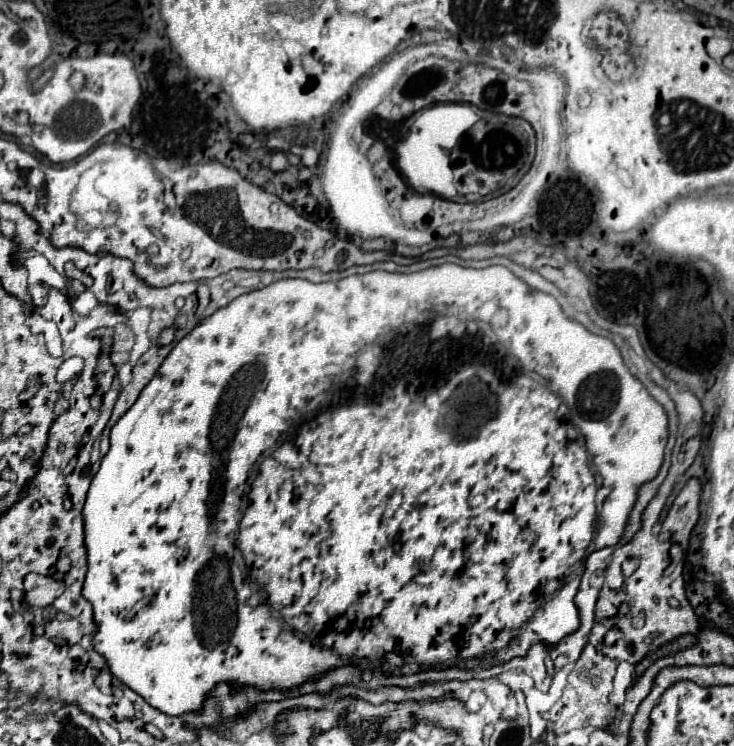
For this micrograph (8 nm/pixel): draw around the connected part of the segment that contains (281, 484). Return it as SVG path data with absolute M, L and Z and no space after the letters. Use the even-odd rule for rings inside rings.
M446 262L446 264L440 264L440 266L430 266L430 268L424 268L424 270L418 270L418 272L412 272L412 274L400 274L400 272L384 272L384 270L374 270L374 272L366 272L366 274L354 274L354 276L348 276L348 278L342 278L342 280L338 280L338 282L322 282L322 284L312 284L312 282L308 282L308 280L298 280L298 278L284 278L284 280L278 280L278 282L274 282L274 284L270 284L270 286L264 286L264 288L260 288L260 290L252 290L252 292L248 292L248 294L246 294L246 296L240 296L240 298L236 298L236 300L234 300L234 302L230 302L230 304L228 304L228 306L224 306L224 308L220 308L220 310L218 310L218 312L214 312L214 314L212 314L212 316L208 316L208 318L202 318L202 320L200 320L200 324L198 324L198 326L196 326L196 328L194 328L194 330L192 330L192 332L190 332L190 334L186 334L186 336L184 336L184 338L182 338L182 340L180 340L180 342L178 342L178 344L176 344L176 346L174 346L174 348L172 348L172 352L170 352L170 354L168 354L168 358L166 358L166 360L164 360L164 364L162 364L162 366L160 366L160 368L158 368L158 372L156 372L156 376L154 376L154 378L152 378L152 380L150 380L150 384L148 384L148 386L146 386L146 388L144 388L144 390L142 390L142 392L140 392L140 396L138 396L138 400L136 400L136 402L134 402L134 404L132 404L132 408L130 408L130 410L128 410L128 412L126 412L126 414L124 414L124 416L122 416L122 418L120 418L120 420L118 420L118 422L116 422L116 424L114 424L114 428L112 428L112 434L110 434L110 450L108 450L108 454L106 454L106 456L104 456L104 458L102 458L102 464L100 464L100 470L98 470L98 474L96 474L96 476L94 476L94 478L92 478L92 484L90 484L90 490L88 490L88 498L86 498L86 504L84 504L84 512L82 512L82 514L84 514L84 536L86 536L86 538L84 538L84 544L86 544L86 552L88 552L88 572L86 572L86 580L84 580L84 588L82 588L82 596L84 596L84 598L86 598L86 600L88 600L88 602L90 602L90 604L92 604L92 606L94 606L94 624L96 624L96 628L98 628L98 630L96 630L96 634L94 634L94 638L92 638L92 644L94 644L94 650L96 650L96 652L98 652L98 654L102 654L102 656L104 656L104 658L106 658L106 662L108 662L108 668L110 668L110 672L112 672L112 676L116 676L116 678L118 678L118 680L120 680L120 682L122 682L122 684L126 684L126 686L128 686L128 688L132 688L132 690L134 690L134 692L136 692L136 694L140 694L140 696L142 696L142 698L144 698L144 700L146 700L146 702L150 702L150 706L154 706L154 708L156 708L156 710L162 710L162 712L164 712L164 714L170 714L170 716L178 716L178 714L188 714L188 712L196 712L196 714L200 714L200 712L202 712L202 710L204 710L204 702L206 702L206 700L208 700L208 698L210 698L210 694L212 694L212 688L214 688L214 686L216 686L216 684L220 684L220 682L226 682L226 684L228 684L228 686L230 686L230 692L232 692L232 694L236 694L236 692L238 692L238 690L242 690L242 686L256 686L256 688L260 688L260 690L280 690L280 692L286 692L286 690L292 690L292 688L298 688L298 686L302 686L302 682L308 682L308 680L310 680L310 678L318 678L318 674L326 674L326 670L334 670L334 668L336 668L336 667L342 667L342 666L346 666L346 665L348 665L348 664L350 664L350 662L374 662L374 666L382 666L382 674L386 674L386 676L390 676L390 674L394 674L394 676L406 676L406 674L414 674L414 672L412 672L412 662L416 662L416 664L422 664L422 666L436 666L436 668L450 668L450 666L454 666L454 664L456 664L456 662L462 662L462 660L465 660L465 661L466 661L466 662L465 662L465 665L464 665L464 667L465 667L465 668L467 668L467 669L473 669L473 670L475 670L475 671L478 671L478 670L480 670L480 669L486 669L486 668L489 668L489 667L491 667L491 666L493 666L493 665L496 665L496 664L504 664L504 663L506 663L506 662L508 662L508 661L510 661L510 660L511 660L511 659L512 659L512 658L514 658L514 657L522 657L522 656L525 656L525 655L526 655L526 653L527 653L527 652L528 652L528 648L530 648L530 646L532 646L532 644L536 644L536 642L542 642L542 644L544 644L544 646L546 646L546 648L554 648L554 646L558 646L558 644L560 644L560 642L562 642L562 638L566 638L566 636L568 636L568 634L572 634L572 632L576 632L576 630L578 630L578 628L580 628L580 614L578 614L578 606L576 606L576 604L574 604L574 596L576 596L576 592L578 592L578 586L564 586L564 584L566 584L566 582L568 582L568 578L570 578L570 574L572 574L572 566L574 566L574 564L578 564L578 562L582 562L582 560L586 560L586 556L588 556L588 554L590 554L590 552L588 552L588 550L590 550L590 542L592 542L592 538L594 538L594 530L596 530L596 516L598 516L598 530L596 530L596 538L594 538L594 544L596 544L596 548L606 548L606 546L616 546L616 544L618 544L618 542L620 542L620 538L622 538L622 534L624 534L624 528L626 528L626 524L628 524L628 516L630 516L630 510L632 510L632 508L634 508L634 504L636 504L636 500L638 500L638 490L640 490L640 486L642 486L642 484L646 484L646 482L650 482L650 480L654 480L654 478L656 478L656 476L658 476L658 472L660 472L660 466L662 466L662 460L664 460L664 448L666 448L666 442L668 442L668 434L670 434L670 432L668 432L668 416L666 416L666 410L664 410L664 406L662 406L662 404L658 404L658 402L656 402L656 400L654 400L654 398L652 398L652 396L650 396L650 394L648 394L648 390L646 390L646 388L644 388L644 384L642 384L642 382L640 382L640 380L638 380L638 378L634 378L634 376L632 376L632 374L630 374L630 372L628 372L628 368L626 368L626 366L624 366L624 360L622 360L622 354L620 354L620 350L618 350L618 346L616 346L616 344L614 344L614 342L612 342L612 340L610 340L610 338L604 338L604 336L598 336L598 334L592 334L592 332L590 332L590 330L586 330L586 328L584 328L584 326L582 326L582 324L580 324L580 322L576 322L576 320L572 320L572 318L568 318L568 316L566 316L566 314L564 314L564 310L562 310L562 308L560 308L560 304L558 304L558 302L556 302L556 298L554 298L554 296L550 296L550 294L546 294L546 292L540 292L540 290L534 290L534 288L530 288L530 286L528 286L528 284L526 284L526 282L524 282L524 280L522 280L522 278L518 278L518 276L516 276L516 274L512 274L512 272L510 272L510 270L508 270L508 268L504 268L504 266L488 266L488 268L482 268L482 270L476 270L476 268L464 268L464 266L458 266L458 264L450 264L450 262ZM438 304L456 304L456 306L458 306L458 308L460 308L460 310L462 310L462 312L464 312L464 314L466 314L466 316L468 316L468 318L480 318L480 320L490 320L490 322L494 322L494 324L496 324L496 322L498 322L498 338L500 338L500 340L502 340L502 342L508 342L508 344L510 344L510 348L512 348L512 352L514 352L514 354L516 354L516 356L518 356L518 360L522 360L522 362L524 362L524 368L530 368L530 372L536 372L536 374L540 374L540 376L542 376L542 378L546 378L546 380L548 380L548 382L550 382L550 386L548 386L548 384L546 384L546 382L538 382L538 380L534 380L534 378L532 378L532 376L530 376L530 374L526 374L526 372L520 372L520 374L516 374L516 376L514 376L514 378L512 378L512 380L510 380L510 378L508 378L508 376L506 376L506 374L504 374L504 368L506 368L506 372L516 372L516 370L518 370L518 366L516 366L516 360L514 360L514 364L508 364L508 362L512 362L512 360L510 360L510 358L506 358L506 360L504 360L504 354L500 354L500 352L498 352L498 350L500 350L500 348L498 348L498 346L496 346L496 344L488 344L488 346L486 346L486 344L484 344L484 336L482 336L482 332L474 332L474 334L470 334L470 342L472 342L472 344L468 344L468 340L466 340L466 344L464 344L464 336L456 336L456 334L454 334L454 338L452 338L452 336L450 336L450 334L452 334L452 332L450 332L450 330L446 330L446 328L442 328L442 326L440 326L440 320L438 320L438 316L436 316L436 314L428 314L428 312L424 312L424 314L418 314L418 316L414 316L414 318L412 318L412 320L406 320L406 322L404 322L404 314L406 314L406 310L408 310L408 308L414 308L414 306L416 306L416 308L420 308L420 310L428 310L428 308L432 308L432 306L438 306ZM384 332L388 332L388 334L386 334L386 336L384 336L384 338L382 338L382 340L378 340L378 344L382 344L382 346L380 346L380 348L382 348L382 356L380 356L380 364L378 364L378 366L376 366L376 370L374 370L374 372L372 372L372 374L360 374L360 372L358 372L358 376L356 376L356 380L358 380L358 390L356 390L356 386L354 386L354 388L352 388L352 392L350 392L350 394L348 394L348 398L346 398L346 406L330 406L330 410L322 410L322 412L320 412L320 414L318 414L318 416L316 416L316 418L314 418L314 420L310 420L310 422L306 422L306 424L304 424L304 426L302 426L302 428L300 428L300 432L298 432L298 436L296 436L296 438L294 438L294 440L290 440L290 442L284 442L284 444L282 444L282 446L278 446L278 450L274 450L274 452L272 452L272 454L270 454L270 456L267 456L267 457L265 457L265 458L264 458L264 459L263 459L263 461L262 461L262 462L261 462L261 463L260 463L260 465L259 465L259 471L258 471L258 473L260 473L260 474L259 474L259 475L258 475L258 476L257 476L257 478L256 478L256 479L255 479L255 480L254 480L254 484L252 484L252 490L250 490L250 493L249 493L249 494L248 494L248 498L250 498L250 500L248 500L248 508L246 508L246 512L244 512L244 516L242 516L242 510L240 510L240 508L242 508L242 498L244 498L244 492L246 492L246 478L248 478L248 470L250 470L250 466L252 466L252 464L254 464L254 462L256 462L256 460L258 460L258 458L260 458L260 456L262 456L262 454L266 454L266 452L268 452L268 450L270 450L270 448L272 448L272 446L274 446L274 442L276 442L276 440L278 440L278 438L280 438L280 434L284 434L284 432L286 432L286 430L288 430L288 426L290 426L290 424L288 424L288 420L290 420L290 418L298 418L298 406L304 406L304 404L306 404L306 402L308 402L308 400L312 400L312 398L314 398L314 396L318 396L318 394L320 394L320 392L324 392L324 386L326 386L326 390L328 390L328 388L330 388L330 384L328 384L328 382L332 382L332 378L334 378L334 376L336 376L336 374L338 374L338 370L340 370L340 368L342 368L342 364L344 364L344 360L346 360L346 358L348 358L348 356L352 356L352 354L356 354L356 352L358 352L358 350L360 350L360 348L362 348L362 346L364 346L364 344L372 344L372 342L374 342L374 340L376 340L376 338L378 338L378 336L380 336L380 334L384 334ZM414 344L416 344L416 348L412 348L412 352L408 352L408 360L404 360L404 358L402 358L402 348L404 348L404 346L414 346ZM562 400L564 400L564 402L566 402L566 404L568 404L568 408L570 408L570 422L572 422L572 424L574 424L574 426L572 426L572 424L570 424L570 422L566 422L566 420L564 420L564 414L562 414ZM590 458L592 458L592 464L594 464L594 466L596 466L596 472L598 472L598 474L600 474L600 476L602 476L602 478L606 478L606 486L608 486L608 488L610 488L610 494L608 494L608 498L606 498L606 500L604 500L604 506L606 506L606 510L600 510L600 514L598 514L598 510L596 510L596 492L598 492L598 488L596 488L596 478L594 478L594 472L592 472L592 468L590 468ZM238 522L240 522L240 536L238 536L238 548L240 548L240 552L242 552L242 556L244 556L244 562L246 562L246 564L248 564L248 570L250 570L250 580L254 580L254 582L256 582L256 584L260 584L260 588L262 588L262 590L264 590L264 592L266 592L266 594L268 594L268 604L270 604L270 606L272 606L272 608L274 608L274 610L276 610L276 608L278 608L278 612L280 612L280 616L282 616L282 618L284 618L284 620L286 620L286 624L290 624L290 626L292 626L292 628L294 628L294 630L296 630L296 632L300 632L300 634L302 634L302 636L306 636L306 638L308 638L308 639L304 639L304 640L302 640L302 639L301 639L301 638L299 638L299 637L298 637L298 636L297 636L297 635L294 635L294 634L293 634L293 632L292 632L292 631L289 631L289 630L288 630L288 631L287 631L287 630L282 630L282 626L280 626L280 620L278 620L278 618L276 618L276 616L272 616L272 614L270 614L270 612L272 612L272 610L270 610L270 606L268 606L268 604L266 604L266 598L264 598L264 594L262 594L262 592L260 592L260 590L258 590L258 588L256 588L256 586L252 586L252 584L250 584L250 580L248 580L248 578L246 578L246 576L242 576L242 570L240 570L240 568L238 568L238 564L236 564L236 560L234 560L234 548L236 548L236 534L238 534ZM194 616L196 616L196 626L198 626L198 628L206 628L206 630L210 630L210 642L218 642L218 644L242 644L242 646L224 646L224 650L226 650L226 652L228 652L228 654L226 654L226 656L224 656L224 664L222 664L222 666L224 666L224 672L222 672L222 666L218 666L218 654L214 654L214 650L210 650L210 646L202 646L202 638L198 638L198 628L196 628L196 626L194 626ZM354 620L362 620L362 622L364 622L364 624L362 624L362 626L356 626L356 624L354 624ZM498 650L502 650L502 651L501 651L501 652L502 652L502 654L500 654L500 656L501 656L501 657L498 657L498 654L495 654L495 656L494 656L494 657L493 657L493 656L491 656L491 655L489 655L489 654L494 654L494 652L498 652Z

